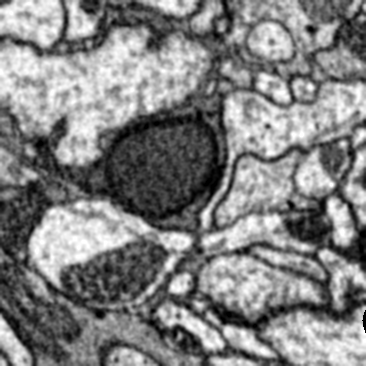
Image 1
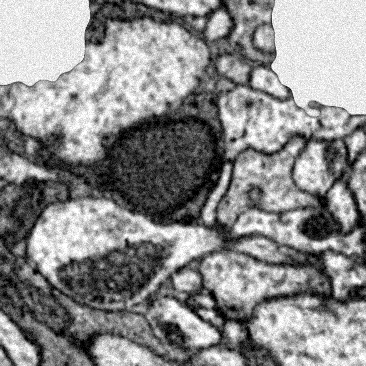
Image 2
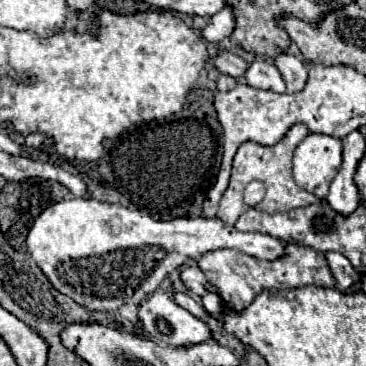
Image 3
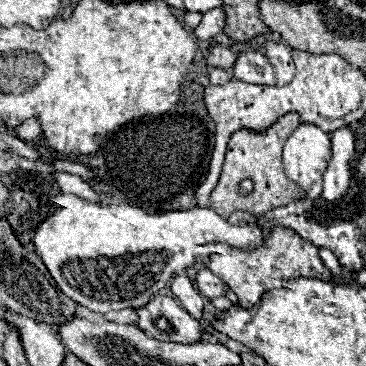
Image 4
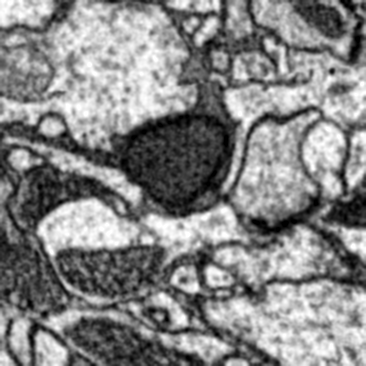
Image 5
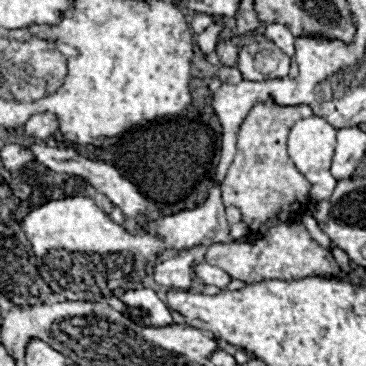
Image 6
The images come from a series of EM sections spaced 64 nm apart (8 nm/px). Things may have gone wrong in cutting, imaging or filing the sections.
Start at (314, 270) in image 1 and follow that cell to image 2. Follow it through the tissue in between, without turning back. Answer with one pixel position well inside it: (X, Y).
(127, 256)

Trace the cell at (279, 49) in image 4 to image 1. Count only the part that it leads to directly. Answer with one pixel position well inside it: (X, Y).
(304, 90)

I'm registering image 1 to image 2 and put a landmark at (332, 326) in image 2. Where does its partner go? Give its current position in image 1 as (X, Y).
(332, 326)

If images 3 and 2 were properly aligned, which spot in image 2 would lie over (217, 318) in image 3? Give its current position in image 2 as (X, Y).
(217, 318)

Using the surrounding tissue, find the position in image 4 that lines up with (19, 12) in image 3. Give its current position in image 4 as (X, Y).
(10, 8)

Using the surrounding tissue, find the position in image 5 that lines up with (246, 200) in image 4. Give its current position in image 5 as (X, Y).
(265, 203)

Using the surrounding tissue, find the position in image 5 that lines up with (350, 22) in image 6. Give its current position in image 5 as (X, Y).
(340, 23)

